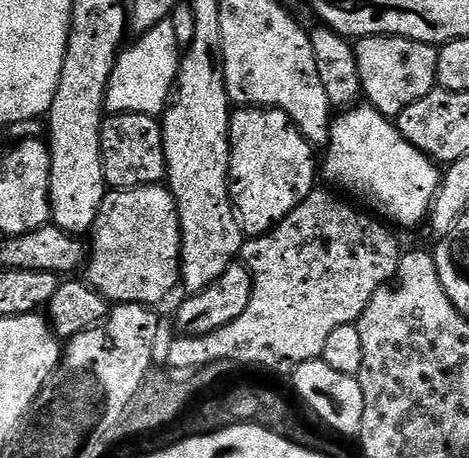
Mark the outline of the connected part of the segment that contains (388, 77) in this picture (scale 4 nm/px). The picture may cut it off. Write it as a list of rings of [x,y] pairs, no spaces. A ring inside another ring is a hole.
[[[362,37],[355,48],[364,100],[387,118],[397,118],[437,85],[437,49],[434,46],[402,37]]]

